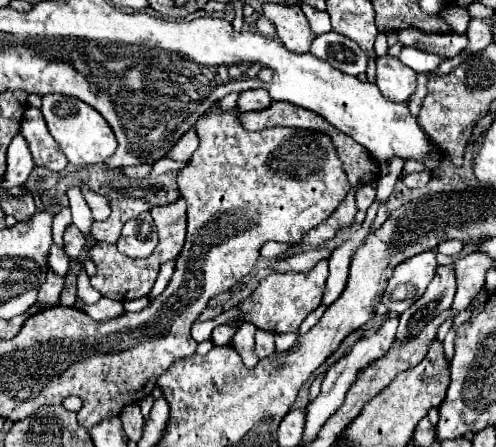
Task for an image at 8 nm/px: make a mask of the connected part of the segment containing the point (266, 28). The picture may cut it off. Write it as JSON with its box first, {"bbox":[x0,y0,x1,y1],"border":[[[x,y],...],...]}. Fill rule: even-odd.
{"bbox":[254,16,276,38],"border":[[[258,16],[258,20],[254,22],[254,26],[256,26],[256,30],[258,30],[260,34],[264,34],[264,36],[268,36],[268,38],[276,38],[276,28],[274,28],[274,24],[272,24],[270,20],[266,20],[264,16]]]}

